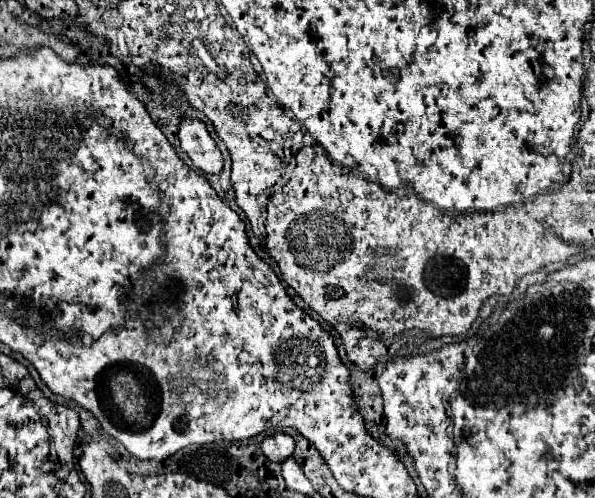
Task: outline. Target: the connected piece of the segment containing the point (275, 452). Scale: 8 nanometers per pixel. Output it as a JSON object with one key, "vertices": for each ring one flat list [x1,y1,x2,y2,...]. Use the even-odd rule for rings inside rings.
{"vertices":[[275,433,261,441,261,449,269,461,283,463,287,457,291,457,295,449,295,439,287,433]]}

